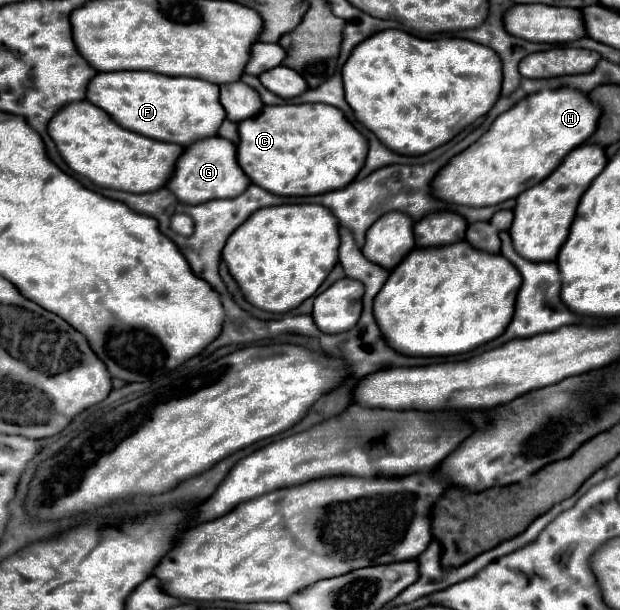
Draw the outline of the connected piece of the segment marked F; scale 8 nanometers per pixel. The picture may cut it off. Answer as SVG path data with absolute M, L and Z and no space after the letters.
M101 72L95 74L87 88L87 100L105 110L117 124L137 134L175 142L193 144L197 138L217 134L225 120L225 110L217 98L217 84L189 76L163 76L155 72Z

